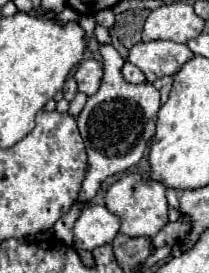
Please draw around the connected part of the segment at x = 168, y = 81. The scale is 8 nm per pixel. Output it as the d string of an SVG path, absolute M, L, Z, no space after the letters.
M164 76L164 78L158 78L156 82L154 82L154 86L160 90L160 94L162 94L162 104L168 100L168 96L170 96L170 90L172 90L172 76Z

